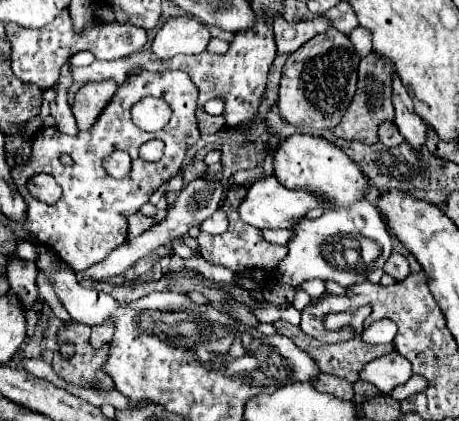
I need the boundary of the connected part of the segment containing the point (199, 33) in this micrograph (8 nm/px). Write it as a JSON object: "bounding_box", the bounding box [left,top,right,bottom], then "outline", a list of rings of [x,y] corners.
{"bounding_box":[151,17,211,59],"outline":[[[169,17],[163,27],[155,33],[151,51],[159,59],[171,59],[179,53],[197,55],[207,49],[211,33],[207,25],[193,17]]]}

